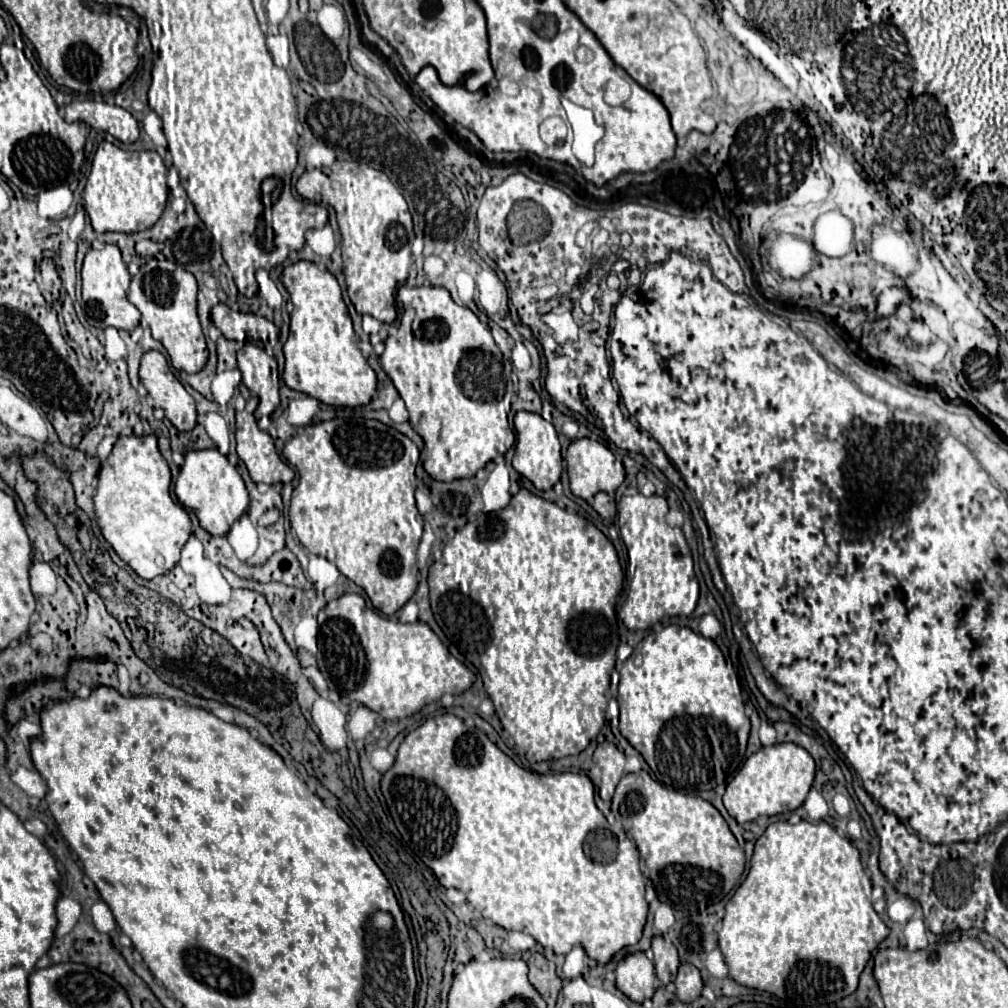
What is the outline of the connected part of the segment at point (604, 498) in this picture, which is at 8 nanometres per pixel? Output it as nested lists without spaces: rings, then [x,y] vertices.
[[[596,493],[592,507],[598,511],[600,517],[614,517],[616,515],[616,503],[608,493]]]

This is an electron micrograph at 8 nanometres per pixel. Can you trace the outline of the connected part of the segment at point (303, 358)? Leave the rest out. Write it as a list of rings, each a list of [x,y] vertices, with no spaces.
[[[298,261],[286,267],[280,279],[294,305],[290,313],[290,335],[284,343],[284,383],[326,405],[368,405],[376,391],[376,373],[356,345],[352,319],[336,277],[330,271],[318,269],[312,261]]]

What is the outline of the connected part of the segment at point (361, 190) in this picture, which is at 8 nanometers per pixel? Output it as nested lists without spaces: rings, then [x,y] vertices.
[[[336,161],[326,169],[328,179],[322,183],[322,201],[336,209],[342,233],[342,259],[348,297],[360,315],[372,315],[382,323],[396,319],[394,289],[408,279],[412,267],[412,215],[406,199],[386,173],[356,161]]]

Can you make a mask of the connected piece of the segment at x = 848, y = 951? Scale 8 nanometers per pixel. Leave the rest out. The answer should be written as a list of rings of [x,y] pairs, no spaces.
[[[770,823],[756,841],[750,871],[728,901],[718,932],[718,946],[730,969],[730,977],[740,985],[788,999],[796,1007],[828,1005],[854,993],[872,951],[890,933],[864,895],[862,877],[864,867],[858,849],[848,837],[840,837],[830,823]]]

